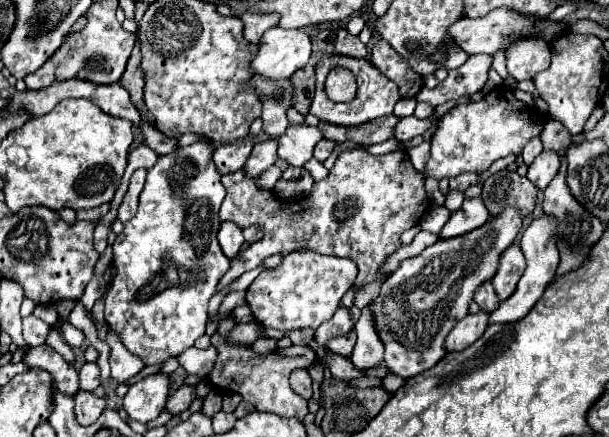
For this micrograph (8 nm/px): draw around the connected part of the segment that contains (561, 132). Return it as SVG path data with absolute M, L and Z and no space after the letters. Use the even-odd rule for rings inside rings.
M549 120L541 132L541 142L545 150L553 150L553 152L567 152L569 144L571 144L571 136L567 132L565 136L565 128L561 128L561 124L557 124L557 120Z

